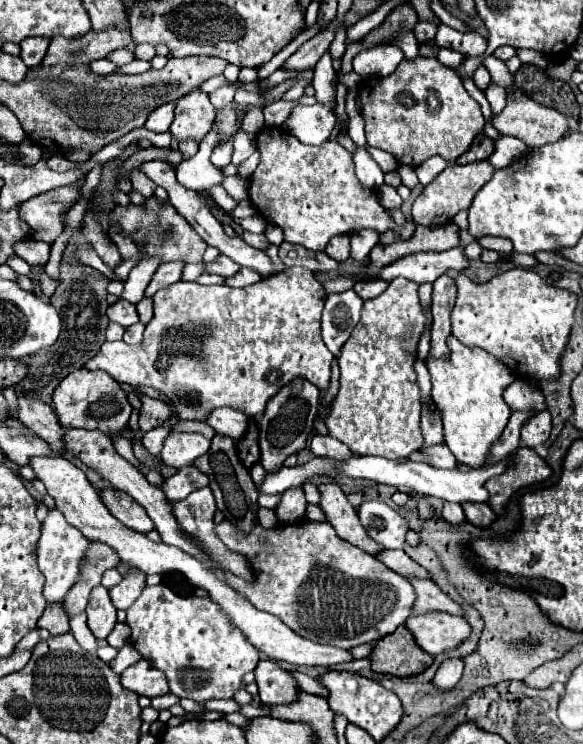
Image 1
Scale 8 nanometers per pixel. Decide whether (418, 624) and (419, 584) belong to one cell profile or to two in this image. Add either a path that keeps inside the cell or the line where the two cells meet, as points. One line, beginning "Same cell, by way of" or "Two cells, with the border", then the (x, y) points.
Two cells, with the border (411, 614), (425, 615), (426, 613), (431, 612), (444, 612), (449, 613), (450, 615), (455, 615), (464, 618)

